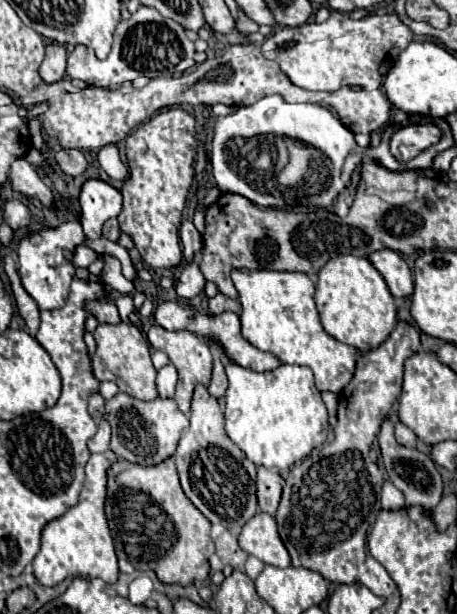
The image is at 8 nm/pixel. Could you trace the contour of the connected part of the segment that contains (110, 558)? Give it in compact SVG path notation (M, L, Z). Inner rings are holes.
M106 451L100 455L92 455L86 463L86 481L80 491L80 501L66 511L66 515L54 519L42 531L42 549L34 559L34 575L36 579L46 585L54 587L62 583L66 577L100 577L106 583L118 581L118 559L114 551L114 541L108 529L104 505L106 505L106 491L108 491L108 469L116 463L114 451Z

